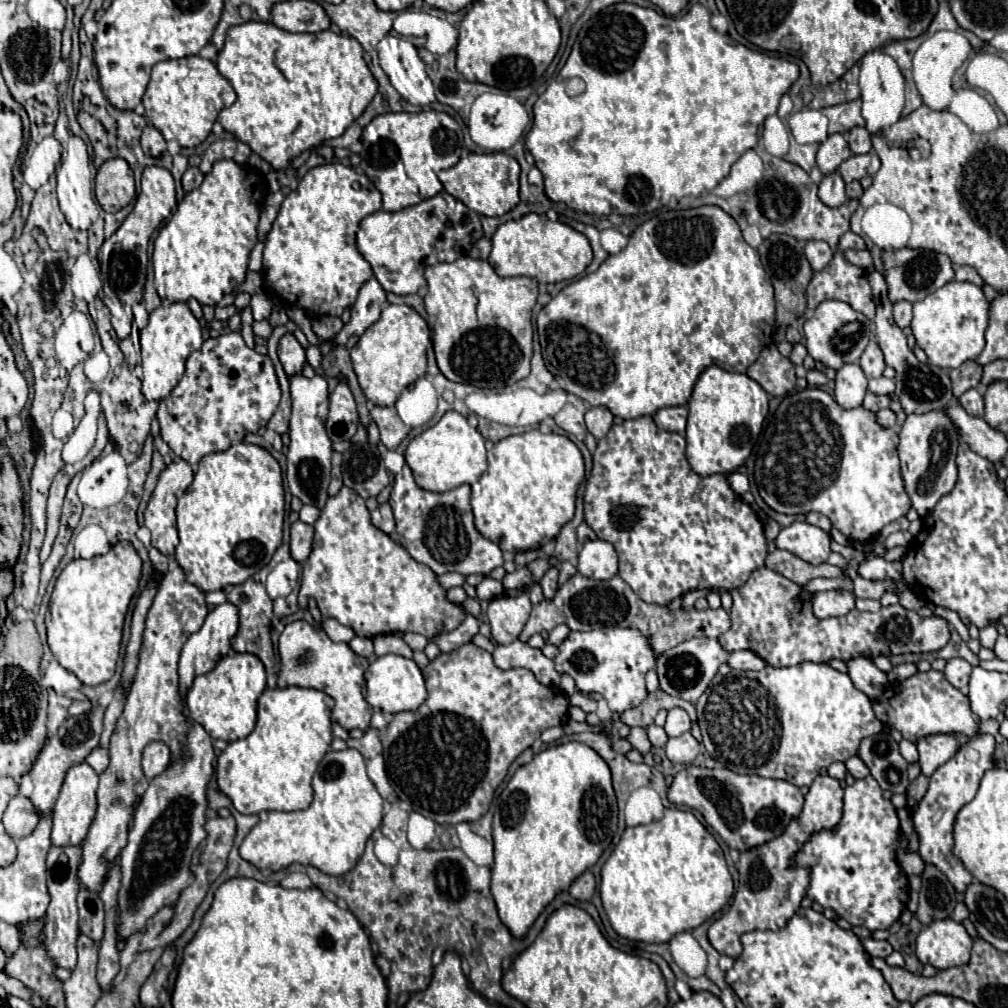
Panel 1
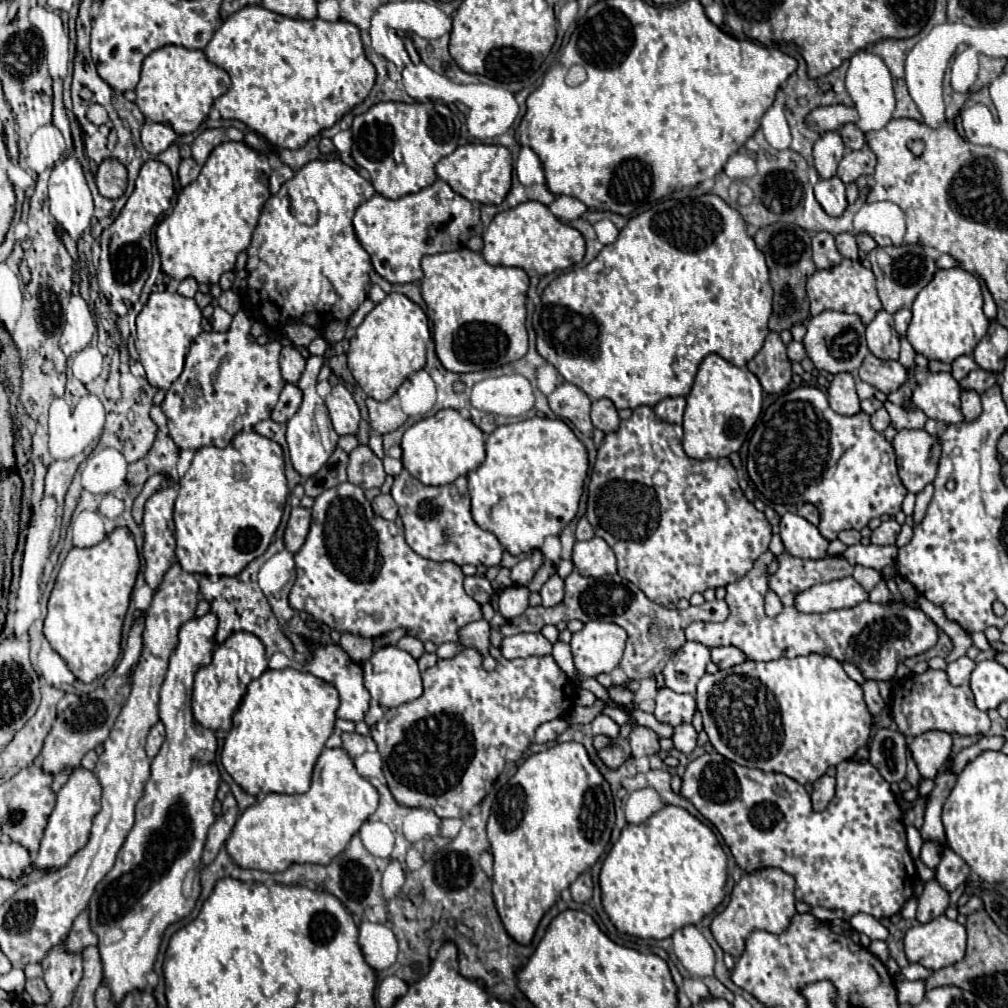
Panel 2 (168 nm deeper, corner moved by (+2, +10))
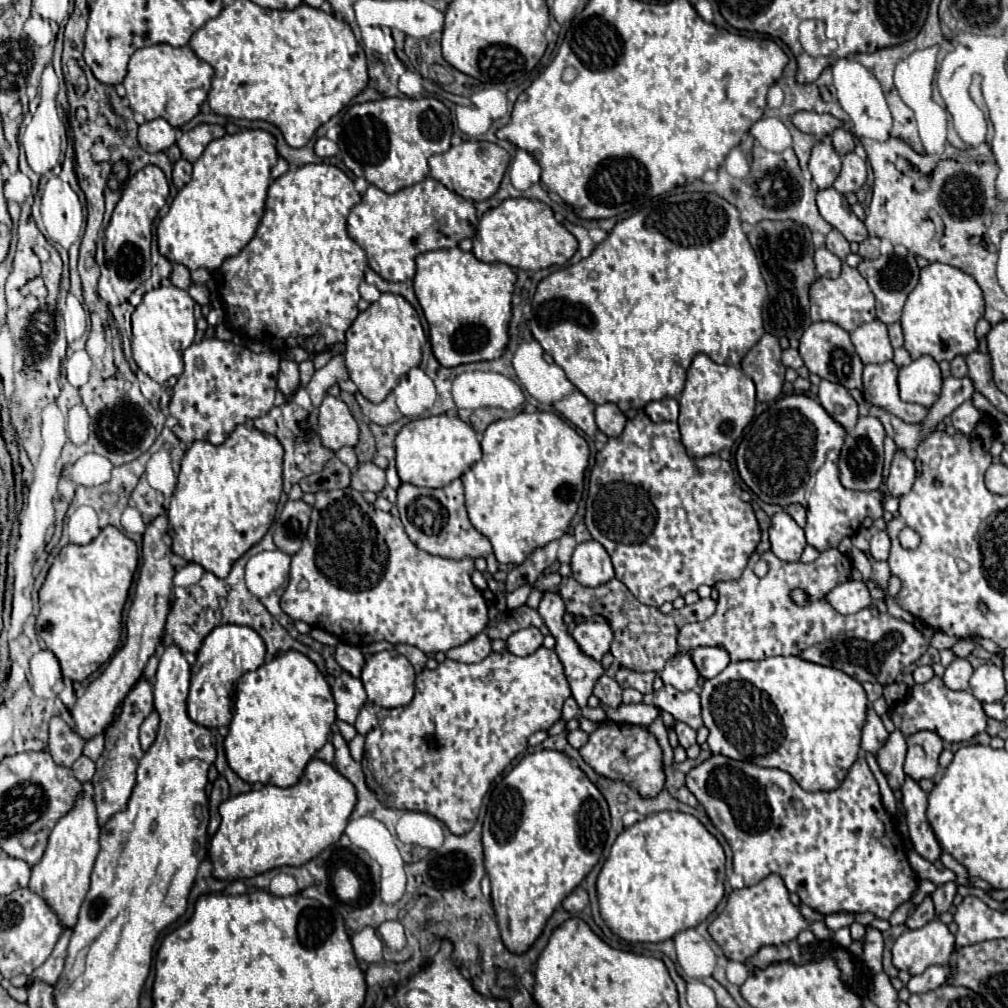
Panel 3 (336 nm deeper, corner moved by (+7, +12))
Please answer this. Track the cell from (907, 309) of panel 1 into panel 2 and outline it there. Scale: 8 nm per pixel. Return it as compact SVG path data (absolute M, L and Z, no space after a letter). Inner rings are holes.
M904 308L904 310L898 310L896 314L894 314L894 322L896 322L896 332L898 332L898 336L902 338L902 336L906 336L906 330L908 330L908 324L910 324L910 310L908 308Z

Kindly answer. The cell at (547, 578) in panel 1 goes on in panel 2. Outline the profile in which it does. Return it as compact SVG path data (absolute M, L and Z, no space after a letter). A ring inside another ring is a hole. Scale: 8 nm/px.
M558 574L550 576L550 580L542 586L540 596L542 596L542 606L544 608L554 606L554 604L560 604L562 602L562 596L564 596L564 580Z

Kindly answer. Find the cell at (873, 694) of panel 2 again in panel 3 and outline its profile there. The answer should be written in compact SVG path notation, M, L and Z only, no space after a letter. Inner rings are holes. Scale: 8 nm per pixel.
M867 706L867 720L863 726L863 740L861 740L861 748L867 752L877 752L881 748L881 742L885 742L885 738L889 736L889 732L885 730L881 718L877 716L877 712L873 710L873 706Z

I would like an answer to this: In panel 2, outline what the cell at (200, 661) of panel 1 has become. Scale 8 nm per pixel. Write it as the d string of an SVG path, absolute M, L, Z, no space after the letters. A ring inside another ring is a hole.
M208 612L202 618L192 618L188 620L180 632L178 632L178 644L170 656L170 666L166 680L160 690L160 720L166 726L166 740L158 754L152 760L152 774L150 782L146 782L146 792L144 798L136 806L136 822L132 830L128 832L118 856L114 868L104 876L104 880L98 882L92 898L90 898L90 928L92 932L100 938L98 952L102 960L102 984L108 986L110 990L110 1002L118 1004L120 1000L126 998L126 994L134 990L146 990L148 988L148 974L152 972L162 934L164 930L186 918L198 896L200 896L200 872L202 872L202 850L206 844L206 834L208 828L214 824L214 800L216 792L220 786L220 770L216 766L216 734L208 728L202 728L190 708L190 698L192 698L192 682L194 674L208 666L212 660L212 648L214 648L214 634L216 634L216 624L218 618ZM110 928L122 930L122 938L112 944L104 944L104 934Z

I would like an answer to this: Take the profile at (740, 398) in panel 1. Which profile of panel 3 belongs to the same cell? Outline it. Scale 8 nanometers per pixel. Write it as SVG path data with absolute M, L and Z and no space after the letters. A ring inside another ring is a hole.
M697 354L687 370L687 382L679 398L679 430L687 454L701 458L731 448L751 422L755 402L755 384L751 378L735 366L717 364L707 354Z

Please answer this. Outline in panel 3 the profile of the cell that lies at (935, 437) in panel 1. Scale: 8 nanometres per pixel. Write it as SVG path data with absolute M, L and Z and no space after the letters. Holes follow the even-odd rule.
M897 448L889 466L887 492L889 496L903 496L913 488L913 484L915 484L915 464L905 454L905 450Z

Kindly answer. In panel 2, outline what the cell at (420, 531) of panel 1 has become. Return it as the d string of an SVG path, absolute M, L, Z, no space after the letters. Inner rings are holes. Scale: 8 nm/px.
M402 470L394 478L392 498L400 508L400 516L406 530L408 546L422 558L444 562L450 560L458 566L498 566L502 560L502 544L492 532L482 530L470 514L470 494L466 486L466 476L460 476L446 486L424 486L412 474Z

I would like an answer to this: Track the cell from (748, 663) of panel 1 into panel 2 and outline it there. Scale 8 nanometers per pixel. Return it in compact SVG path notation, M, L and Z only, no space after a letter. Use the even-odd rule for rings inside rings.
M734 646L712 648L712 650L710 650L710 656L712 656L712 662L714 662L720 670L732 668L732 666L742 664L742 662L746 660L746 656L744 656L742 652L738 652L738 648L734 648Z

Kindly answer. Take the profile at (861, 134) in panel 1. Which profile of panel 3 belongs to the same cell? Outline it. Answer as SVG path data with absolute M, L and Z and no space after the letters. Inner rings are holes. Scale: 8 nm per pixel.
M837 128L833 132L833 148L843 156L843 154L849 154L853 152L855 148L855 140L853 140L853 134L845 128Z

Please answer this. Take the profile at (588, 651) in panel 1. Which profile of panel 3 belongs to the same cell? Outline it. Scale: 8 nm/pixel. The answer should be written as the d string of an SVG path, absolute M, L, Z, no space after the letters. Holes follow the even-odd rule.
M583 622L575 626L573 638L579 644L579 650L593 660L601 660L609 652L613 642L613 630L607 622Z

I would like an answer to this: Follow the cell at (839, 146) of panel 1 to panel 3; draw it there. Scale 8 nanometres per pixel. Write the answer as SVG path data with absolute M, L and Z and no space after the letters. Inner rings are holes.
M821 140L813 146L809 170L813 174L813 182L817 184L817 188L829 188L841 170L841 156L829 142Z

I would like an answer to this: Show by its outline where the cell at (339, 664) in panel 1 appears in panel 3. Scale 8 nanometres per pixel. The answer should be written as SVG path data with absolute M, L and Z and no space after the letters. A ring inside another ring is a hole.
M341 672L339 676L333 678L331 690L337 704L337 718L343 722L355 724L355 718L367 700L361 680L353 678L349 672Z

